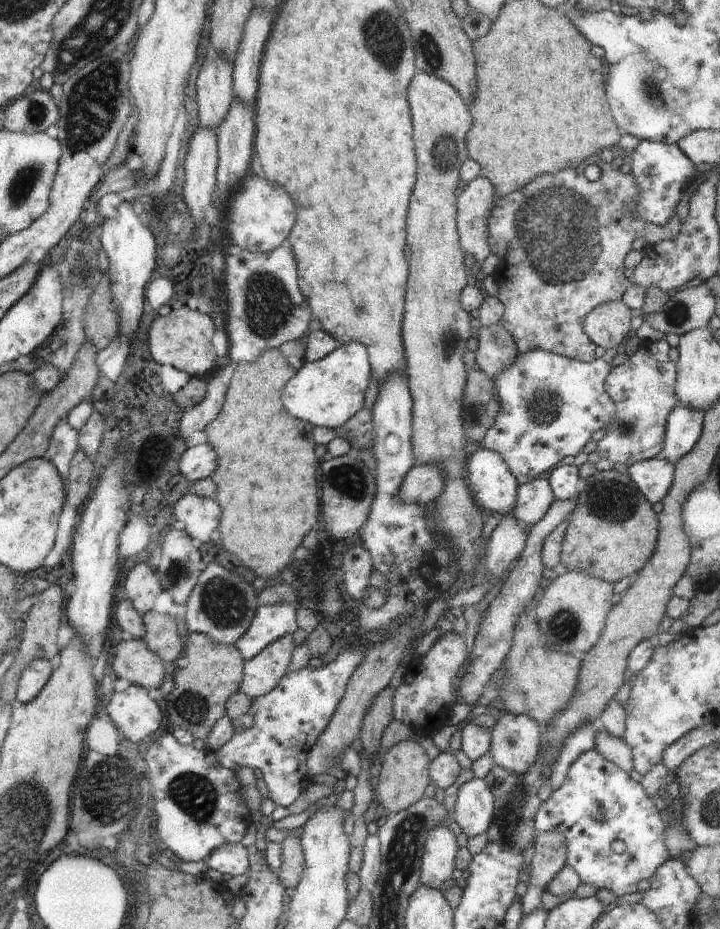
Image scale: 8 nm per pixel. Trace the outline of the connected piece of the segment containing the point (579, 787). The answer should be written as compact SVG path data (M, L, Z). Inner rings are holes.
M595 748L583 752L571 762L564 782L540 805L534 828L538 833L552 829L562 833L568 849L566 865L578 873L581 883L592 884L599 889L608 888L618 897L638 891L638 882L644 878L649 880L656 869L669 859L665 845L666 824L657 802L646 795L639 782L606 760ZM600 814L605 814L604 822L596 820Z

